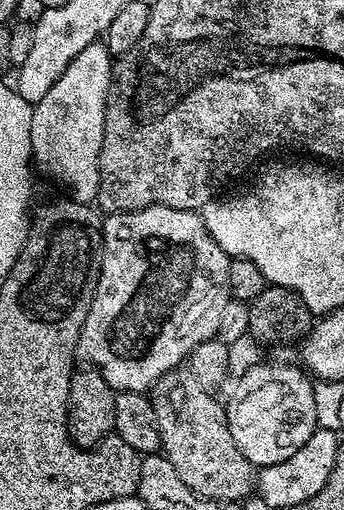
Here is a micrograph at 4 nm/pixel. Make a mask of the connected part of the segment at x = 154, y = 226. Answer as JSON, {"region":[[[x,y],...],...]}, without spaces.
{"region":[[[156,204],[150,208],[140,208],[134,212],[114,212],[106,215],[101,234],[101,269],[91,302],[91,310],[87,310],[87,322],[83,322],[83,330],[79,334],[77,356],[80,359],[85,359],[82,361],[86,365],[97,368],[101,377],[117,392],[148,393],[152,389],[153,383],[159,378],[163,378],[163,374],[167,374],[172,368],[182,367],[189,355],[195,350],[195,346],[199,346],[204,340],[212,340],[216,337],[223,306],[227,306],[227,302],[231,299],[229,283],[227,282],[230,259],[228,254],[219,246],[219,242],[215,242],[215,238],[211,238],[200,211],[188,212],[187,210]]]}

